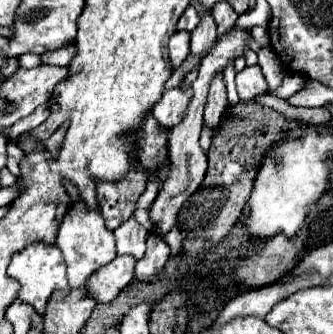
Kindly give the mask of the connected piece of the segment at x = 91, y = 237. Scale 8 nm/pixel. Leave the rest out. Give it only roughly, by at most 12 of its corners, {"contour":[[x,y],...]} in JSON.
{"contour":[[71,196],[57,246],[71,288],[115,260],[115,238],[99,208]]}

